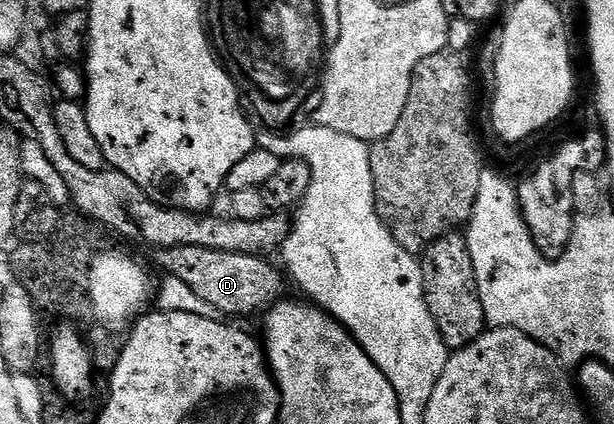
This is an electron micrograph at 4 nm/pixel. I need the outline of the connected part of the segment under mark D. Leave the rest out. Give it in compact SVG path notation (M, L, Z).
M197 245L163 247L160 252L159 267L163 273L181 277L181 281L185 281L185 285L189 285L197 297L221 309L224 317L251 315L254 311L266 312L284 294L284 272L262 255L225 253L221 249L205 249Z

